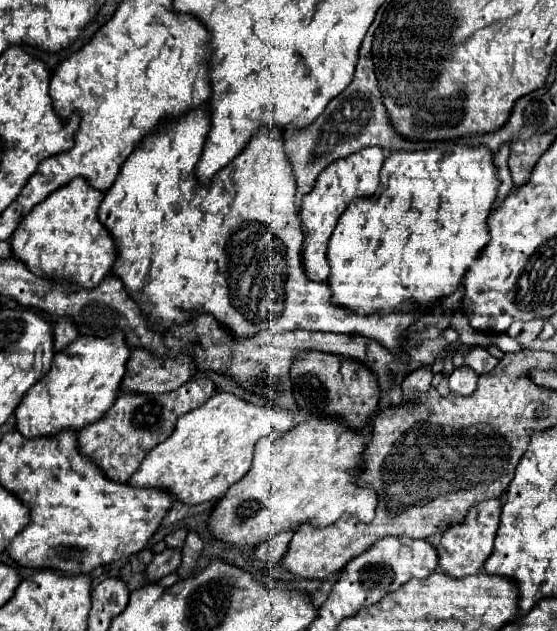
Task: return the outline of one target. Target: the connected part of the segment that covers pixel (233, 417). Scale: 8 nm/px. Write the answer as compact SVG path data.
M217 390L207 404L183 414L177 420L173 434L145 456L139 472L129 478L129 484L167 488L177 500L187 504L221 498L249 472L257 440L279 438L293 426L295 412L291 410L251 404L233 392Z

